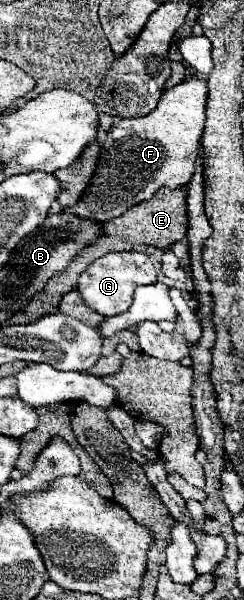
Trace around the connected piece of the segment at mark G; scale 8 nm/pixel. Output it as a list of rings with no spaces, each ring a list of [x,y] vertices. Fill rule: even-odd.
[[[110,252],[98,260],[94,260],[78,278],[78,292],[92,310],[102,316],[116,316],[130,308],[132,294],[140,284],[156,284],[158,274],[148,254],[144,252]]]

